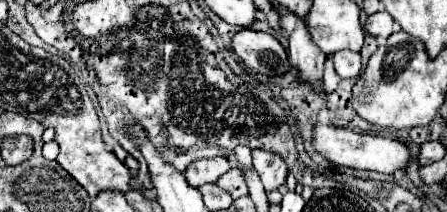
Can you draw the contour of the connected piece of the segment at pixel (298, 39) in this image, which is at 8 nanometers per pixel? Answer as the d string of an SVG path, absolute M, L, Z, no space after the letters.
M298 17L296 29L290 33L288 41L290 41L288 57L292 67L300 71L300 79L304 83L310 83L314 89L320 89L326 55L310 41L310 31L306 29L304 17Z

